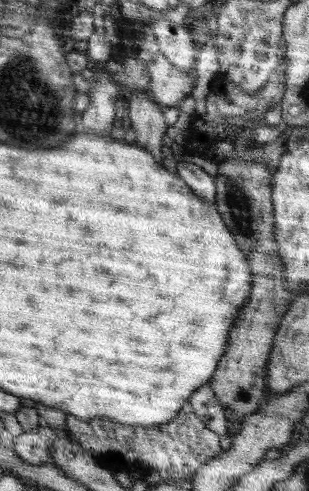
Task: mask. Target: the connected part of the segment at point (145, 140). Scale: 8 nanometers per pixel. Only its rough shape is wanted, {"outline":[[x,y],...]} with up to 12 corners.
{"outline":[[148,93],[128,94],[136,144],[163,160],[168,131],[160,104]]}

